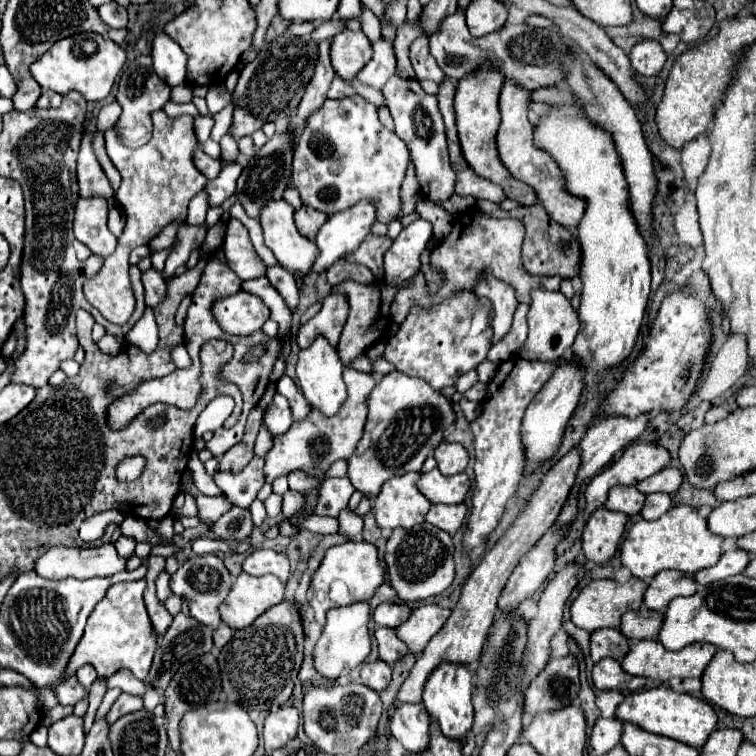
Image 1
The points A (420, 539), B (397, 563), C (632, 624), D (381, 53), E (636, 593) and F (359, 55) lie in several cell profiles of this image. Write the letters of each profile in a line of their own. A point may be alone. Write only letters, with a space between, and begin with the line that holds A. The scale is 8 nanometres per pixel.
A B
C
D
E
F

